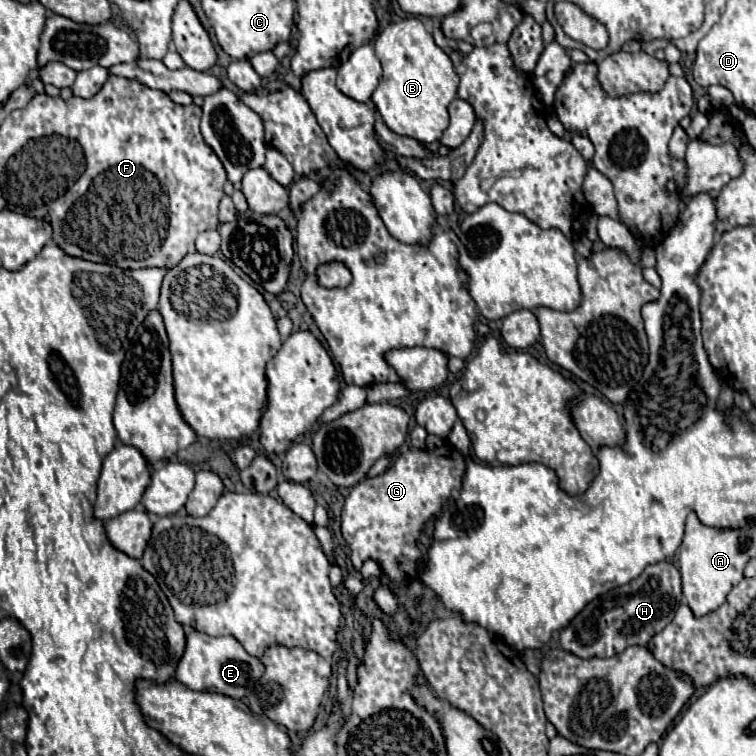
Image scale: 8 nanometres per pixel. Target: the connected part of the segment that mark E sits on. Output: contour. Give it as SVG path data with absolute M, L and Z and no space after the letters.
M192 631L186 637L186 651L178 663L176 679L192 691L212 691L234 699L244 699L264 673L264 665L258 657L252 657L234 637L210 637L200 631Z

